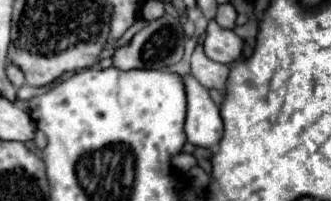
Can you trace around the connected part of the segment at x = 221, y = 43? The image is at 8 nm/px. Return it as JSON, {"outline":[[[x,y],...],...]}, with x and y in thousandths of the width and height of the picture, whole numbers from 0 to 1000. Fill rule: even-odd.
{"outline":[[[631,104],[619,184],[619,264],[662,313],[710,313],[734,264],[734,194],[692,144],[668,144],[650,104]]]}

